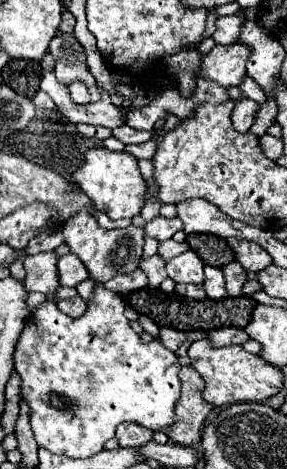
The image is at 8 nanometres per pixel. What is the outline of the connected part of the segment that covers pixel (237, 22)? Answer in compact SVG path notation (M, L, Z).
M220 16L218 22L216 22L216 32L212 34L216 44L232 44L232 42L238 42L238 36L240 36L240 30L242 30L242 24L244 24L244 16Z

